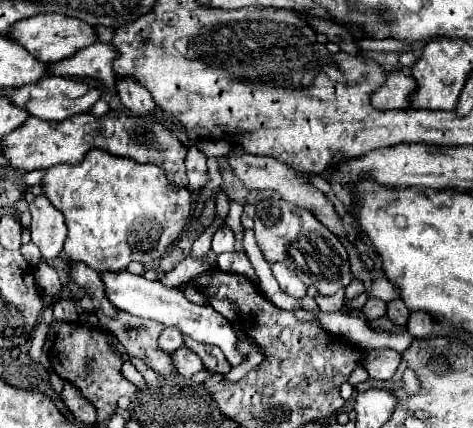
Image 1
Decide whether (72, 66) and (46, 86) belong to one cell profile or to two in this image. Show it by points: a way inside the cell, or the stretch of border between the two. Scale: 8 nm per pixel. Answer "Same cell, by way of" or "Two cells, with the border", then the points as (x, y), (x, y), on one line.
Two cells, with the border (46, 76), (64, 77), (71, 78), (74, 80), (87, 80)

